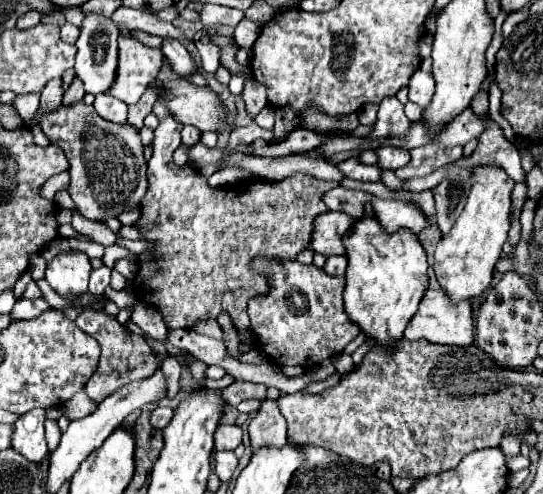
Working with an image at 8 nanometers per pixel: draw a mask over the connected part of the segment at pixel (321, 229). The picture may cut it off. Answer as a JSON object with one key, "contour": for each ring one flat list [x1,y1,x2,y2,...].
{"contour":[[324,213,318,215,314,221,314,235,312,235,312,249,324,257,332,255,346,255,342,237,350,231,354,219,344,213]]}

